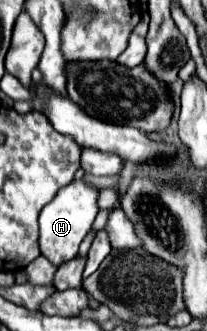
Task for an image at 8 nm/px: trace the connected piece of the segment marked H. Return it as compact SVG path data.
M84 178L72 180L58 192L52 202L48 202L40 212L40 252L46 256L54 266L74 258L78 254L78 246L84 236L90 232L94 218L98 214L98 188Z

